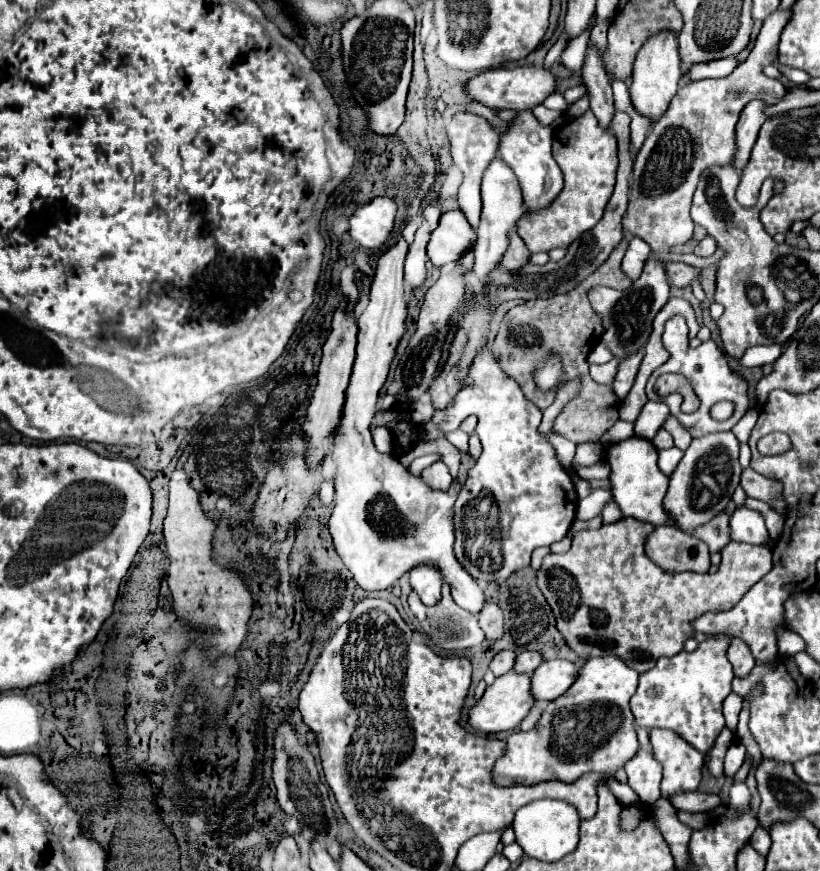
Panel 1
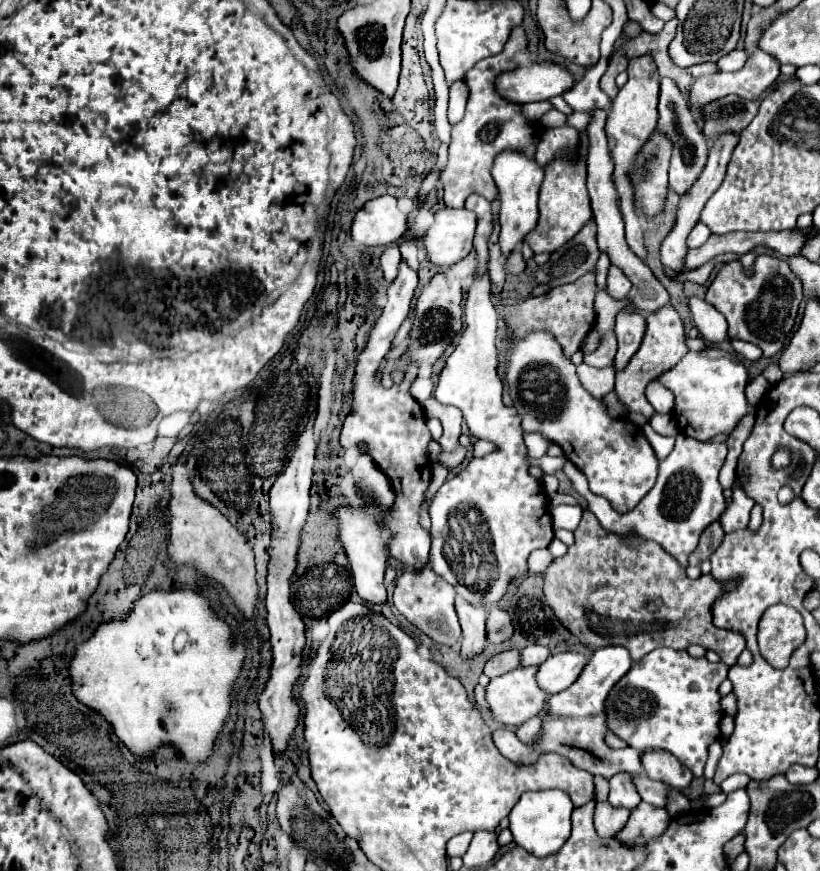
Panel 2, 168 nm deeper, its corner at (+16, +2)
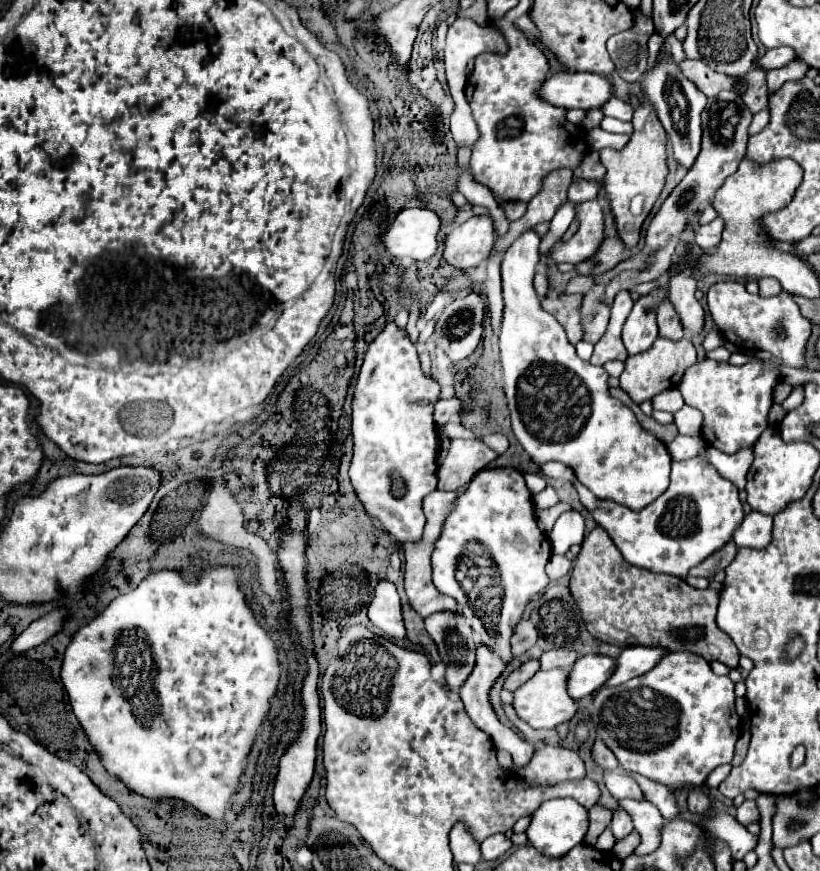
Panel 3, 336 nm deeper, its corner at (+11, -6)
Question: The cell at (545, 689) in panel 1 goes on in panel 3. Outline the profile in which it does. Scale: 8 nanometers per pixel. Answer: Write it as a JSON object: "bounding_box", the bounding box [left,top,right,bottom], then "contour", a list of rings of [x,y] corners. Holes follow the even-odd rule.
{"bounding_box":[567,654,615,700],"contour":[[[601,654],[581,656],[569,672],[569,688],[567,688],[569,694],[575,700],[593,694],[609,680],[609,674],[613,674],[613,666],[615,666],[615,658],[609,656],[601,656]]]}

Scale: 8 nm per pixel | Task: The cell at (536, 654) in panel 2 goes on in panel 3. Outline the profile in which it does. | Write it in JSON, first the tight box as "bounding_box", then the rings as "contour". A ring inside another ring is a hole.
{"bounding_box":[539,648,579,670],"contour":[[[557,648],[557,650],[545,652],[545,654],[539,658],[539,662],[541,662],[541,670],[551,670],[551,668],[569,670],[577,658],[579,658],[579,654],[577,654],[575,650]]]}

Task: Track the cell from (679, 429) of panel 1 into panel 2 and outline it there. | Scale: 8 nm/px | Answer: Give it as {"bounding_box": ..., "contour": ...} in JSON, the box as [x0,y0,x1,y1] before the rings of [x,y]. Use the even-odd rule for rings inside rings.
{"bounding_box":[616,304,686,420],"contour":[[[668,304],[662,306],[660,310],[656,310],[656,314],[650,314],[646,318],[646,334],[642,338],[642,344],[638,348],[638,352],[632,356],[632,360],[628,362],[628,366],[620,372],[616,372],[616,396],[618,400],[626,406],[628,412],[640,412],[646,420],[650,420],[654,416],[654,408],[650,406],[650,402],[644,396],[644,390],[648,386],[648,382],[652,382],[656,378],[656,374],[662,374],[664,370],[670,370],[686,352],[686,344],[684,344],[684,326],[682,320],[678,316],[678,312]]]}

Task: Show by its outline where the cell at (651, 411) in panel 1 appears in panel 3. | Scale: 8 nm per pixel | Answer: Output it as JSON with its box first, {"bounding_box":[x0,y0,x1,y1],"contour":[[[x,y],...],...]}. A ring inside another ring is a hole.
{"bounding_box":[653,388,683,414],"contour":[[[669,388],[657,396],[653,396],[653,408],[655,410],[665,410],[665,412],[671,412],[675,414],[677,410],[681,410],[683,406],[683,398],[681,398],[681,392],[677,388]]]}

